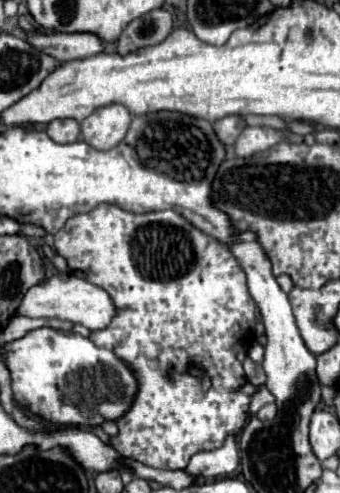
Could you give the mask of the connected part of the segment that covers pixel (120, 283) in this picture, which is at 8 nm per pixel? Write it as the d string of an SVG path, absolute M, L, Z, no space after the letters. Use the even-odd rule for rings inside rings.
M102 203L96 209L88 211L88 213L80 213L74 215L66 221L66 225L54 235L54 247L58 251L58 255L62 255L68 263L68 271L82 275L86 281L90 281L92 285L104 289L114 307L116 307L116 315L110 321L108 327L104 327L102 331L92 331L90 339L98 345L98 347L106 347L112 349L120 359L124 359L126 363L130 363L130 367L134 367L134 373L138 375L140 381L140 391L136 395L136 401L132 403L130 411L118 419L118 435L110 439L112 447L122 455L122 457L130 457L136 459L148 467L156 467L156 469L170 469L170 471L178 471L178 469L186 469L190 457L198 451L210 451L210 449L218 449L222 447L224 439L228 433L238 433L244 423L246 423L246 411L248 411L248 403L252 393L258 389L254 385L250 385L244 377L242 371L242 363L236 359L236 343L250 343L254 339L254 325L256 325L256 303L248 291L246 285L246 273L242 269L242 265L238 263L238 259L234 257L234 253L230 251L230 247L226 243L220 243L218 239L206 235L204 231L196 229L190 221L186 221L178 211L166 209L166 211L150 211L150 213L132 213L132 211L124 211L122 207L118 207L116 203ZM196 365L208 371L208 375L212 377L212 387L210 391L202 391L200 389L200 379L188 375L188 367Z

